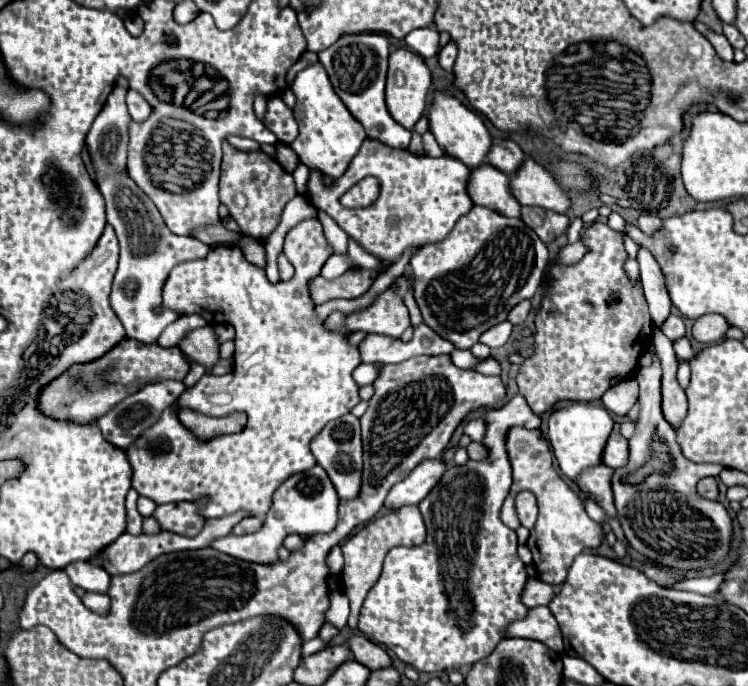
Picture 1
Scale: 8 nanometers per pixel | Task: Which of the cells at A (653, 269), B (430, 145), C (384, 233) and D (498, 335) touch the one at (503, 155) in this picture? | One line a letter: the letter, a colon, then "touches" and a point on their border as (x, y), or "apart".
A: apart
B: apart
C: apart
D: apart

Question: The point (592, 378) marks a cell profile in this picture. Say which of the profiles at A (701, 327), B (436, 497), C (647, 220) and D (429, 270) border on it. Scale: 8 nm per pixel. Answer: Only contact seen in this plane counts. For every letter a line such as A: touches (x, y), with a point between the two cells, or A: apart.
A: apart
B: touches (528, 405)
C: apart
D: touches (546, 267)

